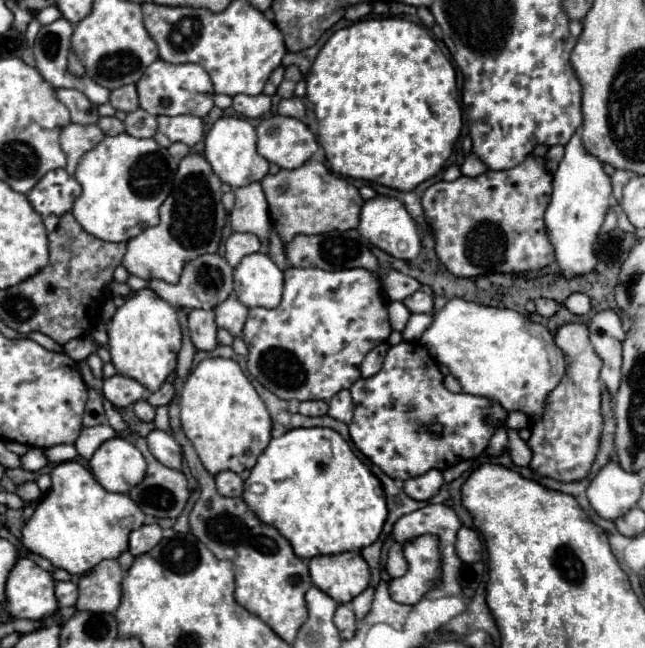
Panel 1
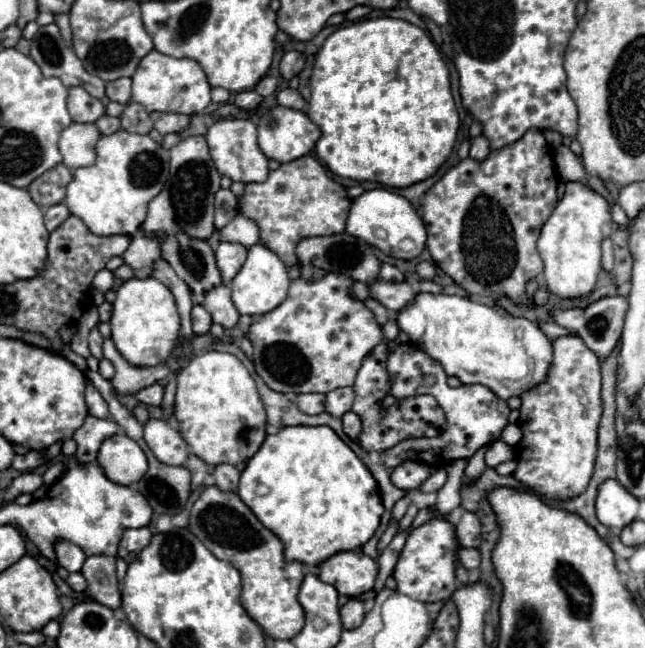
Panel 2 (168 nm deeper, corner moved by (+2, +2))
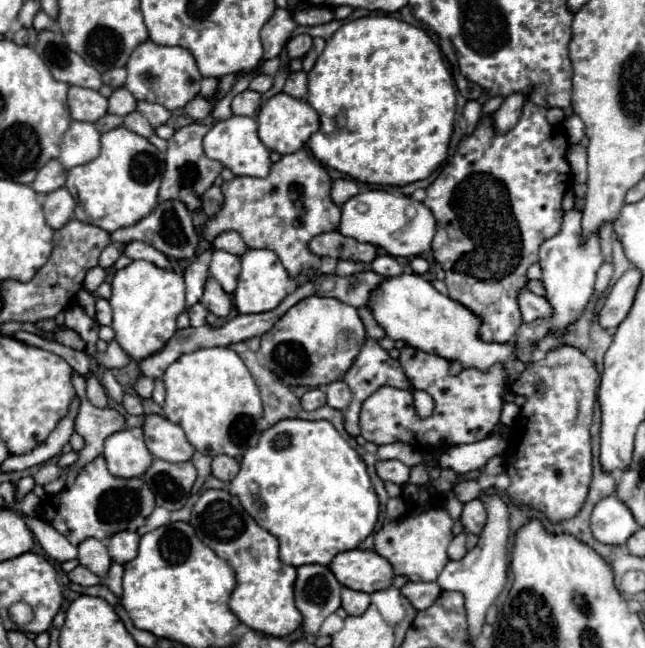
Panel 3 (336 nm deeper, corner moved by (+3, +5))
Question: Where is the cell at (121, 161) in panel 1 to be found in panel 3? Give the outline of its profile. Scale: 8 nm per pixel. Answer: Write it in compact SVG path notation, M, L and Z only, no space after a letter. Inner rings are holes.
M114 128L100 138L102 152L96 160L76 166L68 172L66 188L74 192L74 216L80 222L98 226L106 232L116 232L148 216L158 202L158 188L164 176L164 152L152 146L144 136L128 130Z

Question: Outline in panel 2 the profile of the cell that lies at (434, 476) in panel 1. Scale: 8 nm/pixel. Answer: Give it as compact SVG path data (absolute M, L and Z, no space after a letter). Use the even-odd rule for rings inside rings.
M403 461L401 465L393 467L391 483L403 491L417 489L427 477L431 475L431 467L417 461Z

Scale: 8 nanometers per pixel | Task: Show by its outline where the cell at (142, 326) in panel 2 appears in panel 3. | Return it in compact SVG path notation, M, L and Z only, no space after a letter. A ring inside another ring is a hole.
M136 260L116 272L110 306L114 312L112 328L116 332L116 342L130 358L148 358L160 352L176 332L176 318L184 310L184 278L176 270L168 272L150 262Z

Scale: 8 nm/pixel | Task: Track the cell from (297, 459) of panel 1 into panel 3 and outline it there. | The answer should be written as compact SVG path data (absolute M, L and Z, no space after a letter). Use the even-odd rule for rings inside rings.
M280 420L264 430L258 446L244 454L240 472L230 482L230 494L240 500L244 510L264 530L280 540L280 560L296 568L304 564L330 564L336 554L356 548L368 534L372 534L378 520L378 498L366 472L366 464L328 420ZM280 436L288 436L286 446L278 444Z

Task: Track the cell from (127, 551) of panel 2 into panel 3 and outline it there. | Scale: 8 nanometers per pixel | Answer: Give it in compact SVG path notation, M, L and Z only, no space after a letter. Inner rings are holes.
M118 532L114 536L110 536L106 540L106 548L112 556L114 562L118 564L126 564L128 560L134 560L136 558L136 552L138 552L138 542L140 542L140 534L138 532Z

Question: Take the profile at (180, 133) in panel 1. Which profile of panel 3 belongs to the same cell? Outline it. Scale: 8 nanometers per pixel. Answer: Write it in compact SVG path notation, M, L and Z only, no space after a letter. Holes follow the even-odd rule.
M138 102L138 108L136 108L136 110L142 112L142 114L150 120L152 128L158 128L158 126L166 124L166 122L170 120L170 116L172 116L172 112L166 110L164 106L160 106L160 104L150 104L150 102Z

